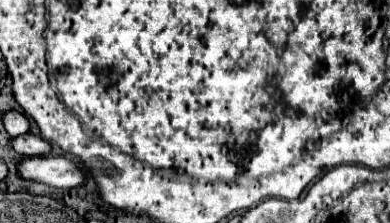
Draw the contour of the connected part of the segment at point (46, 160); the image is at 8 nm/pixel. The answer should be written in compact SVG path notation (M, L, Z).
M34 156L16 162L18 176L32 182L42 182L52 188L74 188L84 182L84 172L78 164L64 156Z

